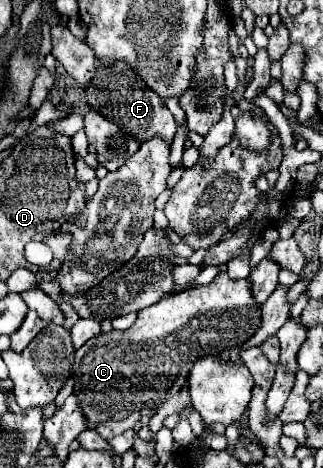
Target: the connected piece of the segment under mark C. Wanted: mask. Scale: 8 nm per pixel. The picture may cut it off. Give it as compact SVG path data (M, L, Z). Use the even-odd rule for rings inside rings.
M227 271L207 285L195 285L171 293L137 313L133 327L109 331L89 339L75 351L75 389L89 429L103 421L119 421L129 413L155 409L173 397L201 355L227 353L241 347L261 327L261 305L257 305L251 279L231 279Z

